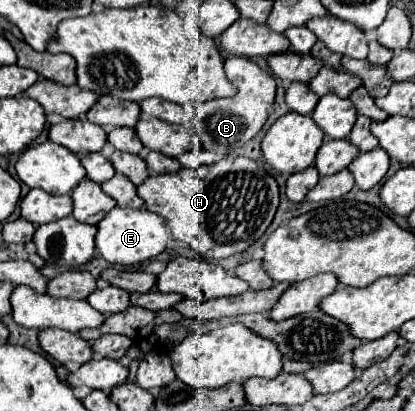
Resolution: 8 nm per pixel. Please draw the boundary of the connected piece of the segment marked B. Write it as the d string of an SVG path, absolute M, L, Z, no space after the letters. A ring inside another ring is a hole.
M230 57L224 65L228 81L232 81L238 87L238 93L232 99L212 99L206 103L200 103L196 107L196 113L192 117L192 127L198 133L202 147L206 151L214 151L220 155L230 153L232 149L242 147L246 141L250 141L266 123L274 95L276 95L276 81L272 75L262 71L256 63L252 63L246 57Z

